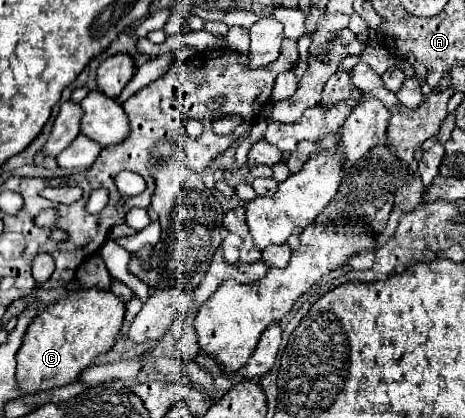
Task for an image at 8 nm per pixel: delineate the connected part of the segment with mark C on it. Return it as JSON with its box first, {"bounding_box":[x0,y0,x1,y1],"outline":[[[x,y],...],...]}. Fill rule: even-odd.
{"bounding_box":[17,287,125,393],"outline":[[[99,287],[77,289],[71,293],[65,293],[55,303],[43,307],[39,311],[39,315],[35,315],[33,321],[29,323],[29,327],[23,335],[21,349],[17,351],[17,381],[19,381],[21,391],[23,393],[37,393],[37,391],[45,391],[45,389],[73,383],[77,379],[77,375],[93,363],[93,359],[97,355],[101,355],[113,347],[113,343],[123,327],[123,317],[125,317],[123,299],[119,295],[115,295],[113,291],[105,291]]]}

